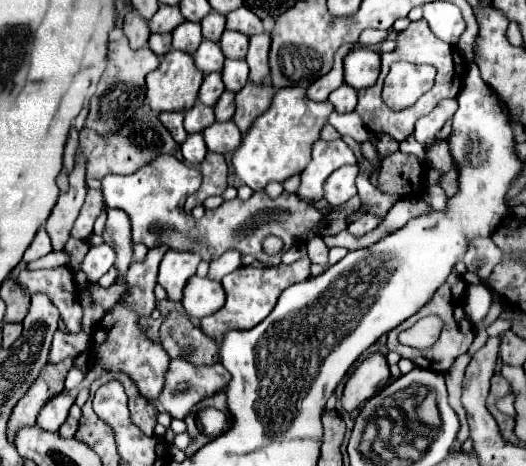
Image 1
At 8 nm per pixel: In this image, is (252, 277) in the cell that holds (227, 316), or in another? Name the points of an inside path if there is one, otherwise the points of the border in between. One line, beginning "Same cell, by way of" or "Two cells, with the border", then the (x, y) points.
Same cell, by way of (241, 317)

